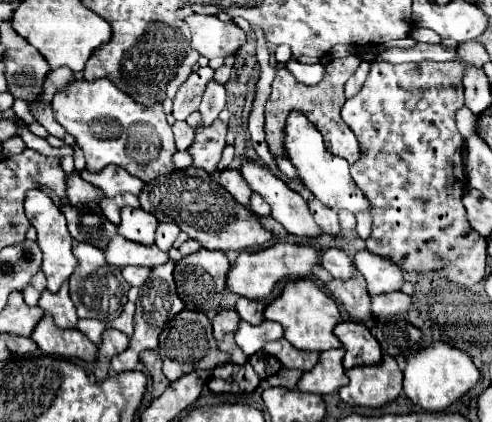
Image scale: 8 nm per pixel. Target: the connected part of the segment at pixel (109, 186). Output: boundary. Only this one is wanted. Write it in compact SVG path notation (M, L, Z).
M109 165L107 169L103 169L99 173L83 171L81 177L85 181L101 187L107 197L115 197L115 195L125 193L125 191L139 195L139 191L143 189L143 181L139 181L137 177L131 177L125 169L119 169L117 165Z

